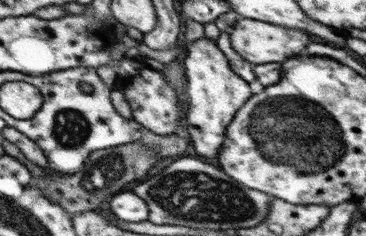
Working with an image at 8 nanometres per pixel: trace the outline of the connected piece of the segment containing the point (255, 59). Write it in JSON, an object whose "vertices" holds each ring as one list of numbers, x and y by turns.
{"vertices":[[239,19,230,31,230,47,248,63,282,63,288,53,300,53,308,43,308,35,298,29,274,27,270,23]]}

